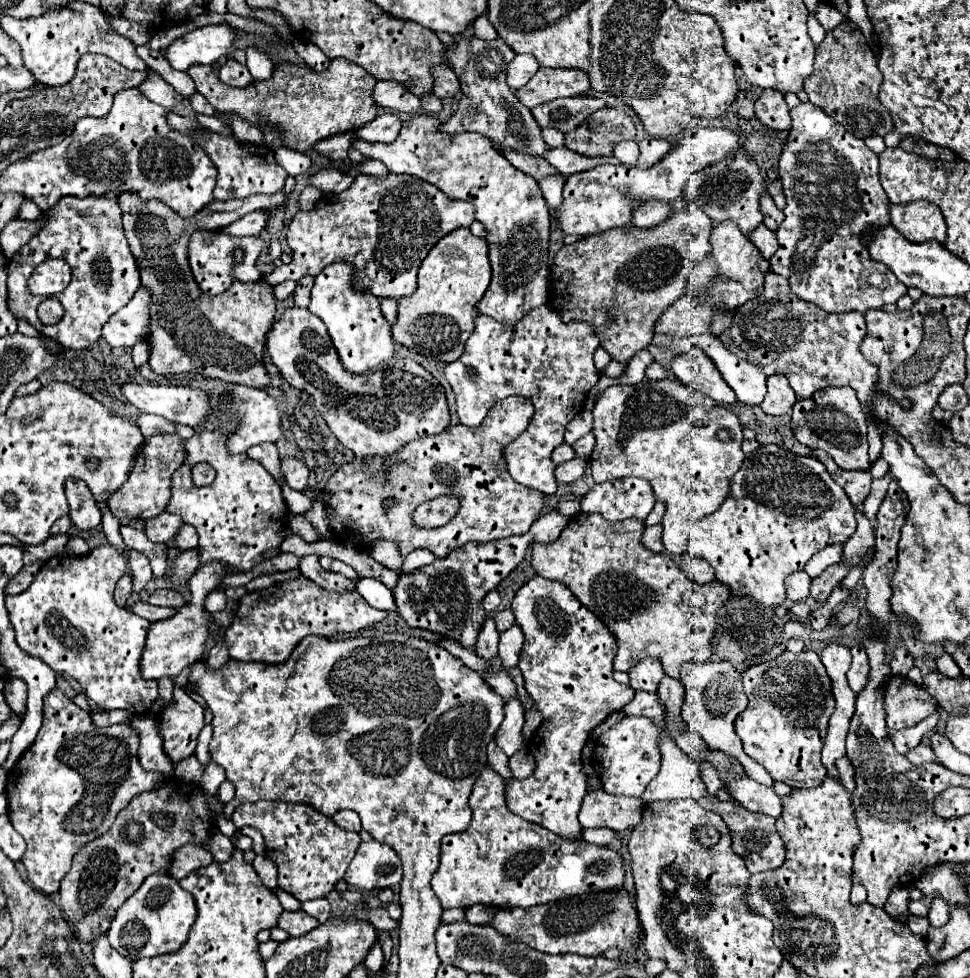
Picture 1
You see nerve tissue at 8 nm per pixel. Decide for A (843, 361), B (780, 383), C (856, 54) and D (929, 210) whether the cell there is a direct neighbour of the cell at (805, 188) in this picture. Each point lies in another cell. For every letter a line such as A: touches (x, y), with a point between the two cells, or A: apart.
A: touches (809, 301)
B: apart
C: touches (835, 120)
D: touches (889, 212)

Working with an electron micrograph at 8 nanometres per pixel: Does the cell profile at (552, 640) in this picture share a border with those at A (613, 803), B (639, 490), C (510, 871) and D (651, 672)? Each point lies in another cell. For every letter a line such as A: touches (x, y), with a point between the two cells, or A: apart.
A: touches (578, 811)
B: apart
C: touches (531, 821)
D: touches (631, 688)

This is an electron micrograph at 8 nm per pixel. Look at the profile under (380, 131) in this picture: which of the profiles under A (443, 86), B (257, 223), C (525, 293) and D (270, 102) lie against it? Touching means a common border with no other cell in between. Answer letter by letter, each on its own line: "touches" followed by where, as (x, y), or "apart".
A: apart
B: apart
C: touches (382, 142)
D: touches (365, 123)

